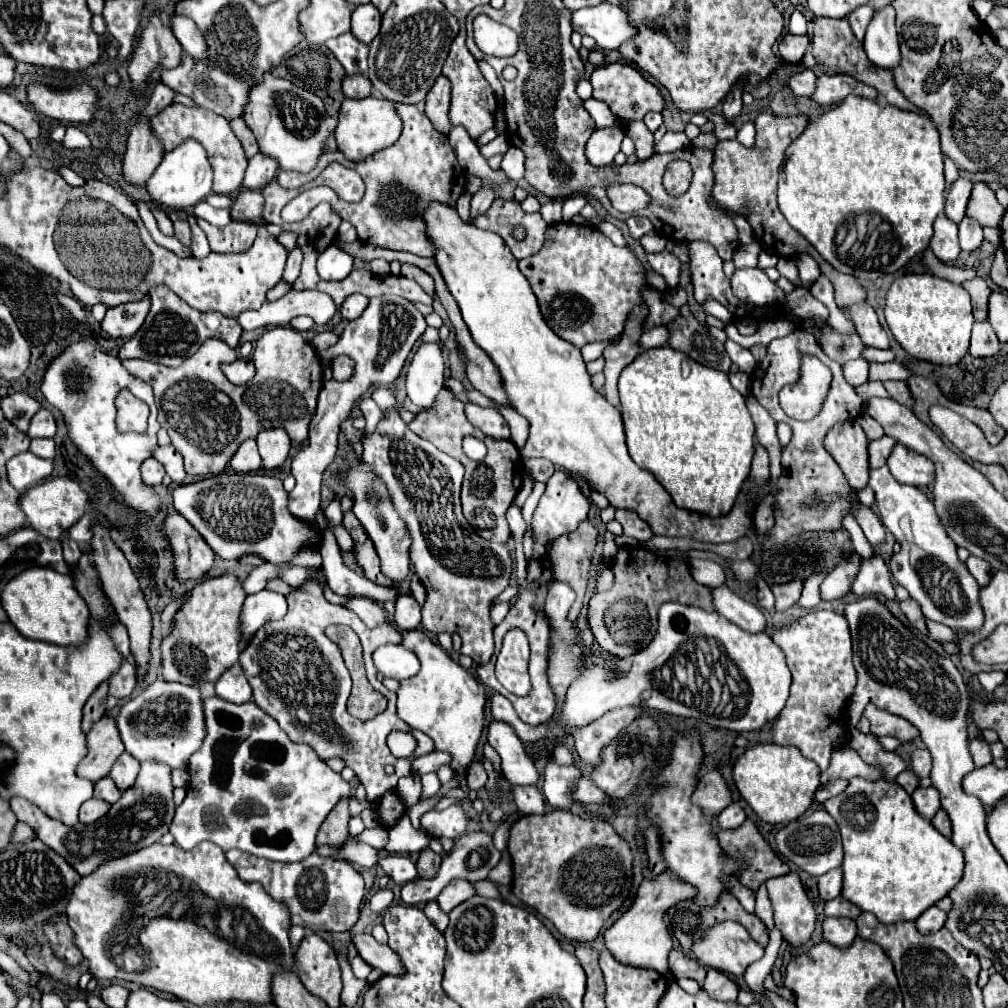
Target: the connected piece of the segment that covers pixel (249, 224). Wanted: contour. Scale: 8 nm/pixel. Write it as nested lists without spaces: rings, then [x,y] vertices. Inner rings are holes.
[[[197,219],[197,225],[205,231],[209,245],[217,253],[243,253],[253,245],[259,225],[253,221],[231,221],[225,227],[211,227],[207,221]]]

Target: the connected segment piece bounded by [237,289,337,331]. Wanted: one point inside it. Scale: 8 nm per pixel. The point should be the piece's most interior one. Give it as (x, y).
(318, 306)

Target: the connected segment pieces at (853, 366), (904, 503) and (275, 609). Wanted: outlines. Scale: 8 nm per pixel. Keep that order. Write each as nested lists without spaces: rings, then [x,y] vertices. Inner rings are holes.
[[[855,359],[855,361],[847,361],[843,365],[843,373],[849,385],[863,385],[867,383],[867,373],[869,373],[869,363],[865,359]]]
[[[887,465],[871,469],[869,485],[875,491],[883,525],[901,545],[901,551],[889,561],[895,581],[903,585],[921,605],[921,611],[927,619],[945,623],[955,631],[979,629],[979,625],[983,625],[983,611],[977,605],[979,585],[965,563],[957,559],[957,547],[951,539],[947,539],[947,531],[939,525],[939,517],[935,517],[935,507],[927,495],[917,487],[895,481]]]
[[[263,589],[259,593],[253,593],[253,595],[247,595],[245,599],[245,605],[243,605],[243,613],[241,613],[241,625],[243,625],[243,643],[253,637],[253,633],[267,621],[275,621],[275,619],[281,619],[285,615],[285,597],[275,593],[275,591],[269,591],[269,589]]]

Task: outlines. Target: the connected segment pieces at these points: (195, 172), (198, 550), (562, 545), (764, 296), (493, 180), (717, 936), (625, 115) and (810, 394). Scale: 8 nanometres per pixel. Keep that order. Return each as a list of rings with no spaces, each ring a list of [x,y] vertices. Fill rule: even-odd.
[[[185,139],[179,147],[165,153],[161,165],[153,173],[147,183],[147,191],[151,199],[161,205],[163,209],[191,209],[199,201],[203,201],[211,193],[213,183],[213,169],[207,159],[207,151],[195,139]]]
[[[173,513],[165,519],[165,535],[175,551],[179,581],[199,579],[211,569],[215,559],[213,549],[183,515]]]
[[[583,521],[569,535],[557,537],[547,551],[555,579],[569,581],[569,585],[577,593],[577,599],[569,609],[573,621],[577,619],[579,609],[583,605],[583,595],[587,589],[587,581],[591,577],[591,555],[595,545],[597,545],[597,527],[591,521]]]
[[[735,269],[731,275],[731,287],[735,297],[761,307],[785,299],[785,293],[761,269]]]
[[[463,127],[451,129],[449,143],[451,143],[451,147],[457,155],[457,161],[465,173],[477,175],[493,186],[499,186],[509,179],[502,169],[494,171],[489,167],[487,159],[479,153],[479,147],[475,145],[475,141],[469,137],[469,133]]]
[[[717,923],[705,929],[691,949],[703,965],[729,975],[743,975],[745,967],[765,953],[765,947],[755,943],[739,923]]]
[[[615,61],[615,63],[605,63],[601,67],[595,67],[593,75],[591,75],[591,85],[593,85],[593,99],[603,101],[609,105],[609,109],[613,111],[613,115],[621,121],[621,123],[631,123],[631,121],[643,121],[643,117],[649,111],[663,111],[665,109],[665,99],[659,91],[659,87],[655,87],[653,83],[649,83],[633,65],[623,63],[623,61]]]
[[[801,357],[799,381],[785,385],[779,393],[783,411],[797,421],[811,421],[819,415],[831,385],[831,371],[817,357]]]

